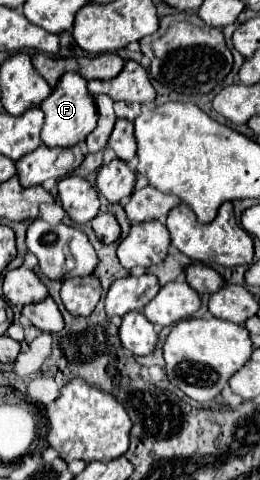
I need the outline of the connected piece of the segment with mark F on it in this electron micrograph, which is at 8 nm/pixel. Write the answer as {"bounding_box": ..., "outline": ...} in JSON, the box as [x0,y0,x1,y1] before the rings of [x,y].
{"bounding_box":[41,72,97,148],"outline":[[[79,72],[63,74],[59,84],[53,88],[51,96],[47,96],[47,100],[43,100],[41,110],[45,112],[45,124],[41,130],[41,140],[49,148],[53,148],[53,146],[59,146],[59,148],[75,146],[81,140],[85,140],[87,134],[97,124],[95,100],[87,90],[87,80],[83,76],[79,76]]]}

